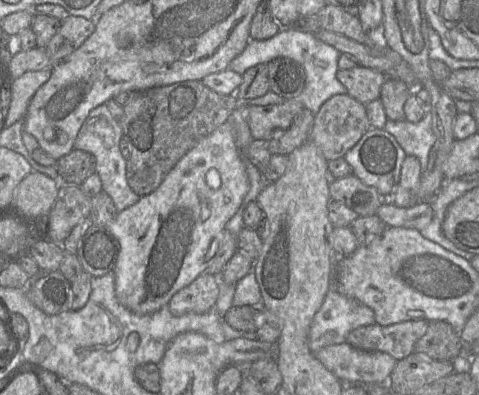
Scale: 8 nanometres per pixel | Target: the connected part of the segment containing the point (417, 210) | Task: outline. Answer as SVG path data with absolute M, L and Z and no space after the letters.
M385 200L377 209L376 215L389 227L413 228L421 231L433 219L430 201L419 201L411 207L398 207Z

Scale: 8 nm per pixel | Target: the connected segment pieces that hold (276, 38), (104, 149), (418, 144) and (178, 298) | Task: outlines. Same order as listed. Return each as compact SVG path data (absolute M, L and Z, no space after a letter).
M282 27L273 37L266 40L250 40L241 54L229 64L229 69L242 75L259 64L268 64L276 58L290 58L299 62L305 71L306 80L302 93L297 98L314 115L328 99L338 94L347 94L346 87L337 79L340 52L333 46L317 39L314 33L302 32L294 27Z
M101 104L89 113L74 142L74 149L89 152L95 157L96 173L101 178L102 191L112 198L118 213L136 204L141 198L133 192L127 181L127 160L120 151L122 136L119 121L112 116L105 104Z
M430 109L426 110L423 118L415 123L407 119L401 121L388 119L384 129L397 140L406 155L418 158L421 172L427 169L429 153L436 141Z
M203 273L176 292L170 299L168 308L174 316L186 313L206 313L215 308L218 295L216 276Z

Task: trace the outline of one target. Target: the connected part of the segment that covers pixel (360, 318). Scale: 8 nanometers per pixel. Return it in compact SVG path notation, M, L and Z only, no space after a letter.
M330 288L311 323L309 348L316 352L329 345L344 343L352 330L375 323L375 314L370 307Z

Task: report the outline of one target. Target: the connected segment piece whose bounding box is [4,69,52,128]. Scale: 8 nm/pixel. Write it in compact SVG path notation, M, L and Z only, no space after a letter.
M51 69L26 72L11 82L11 103L4 127L24 119L29 103L36 91L51 77Z

